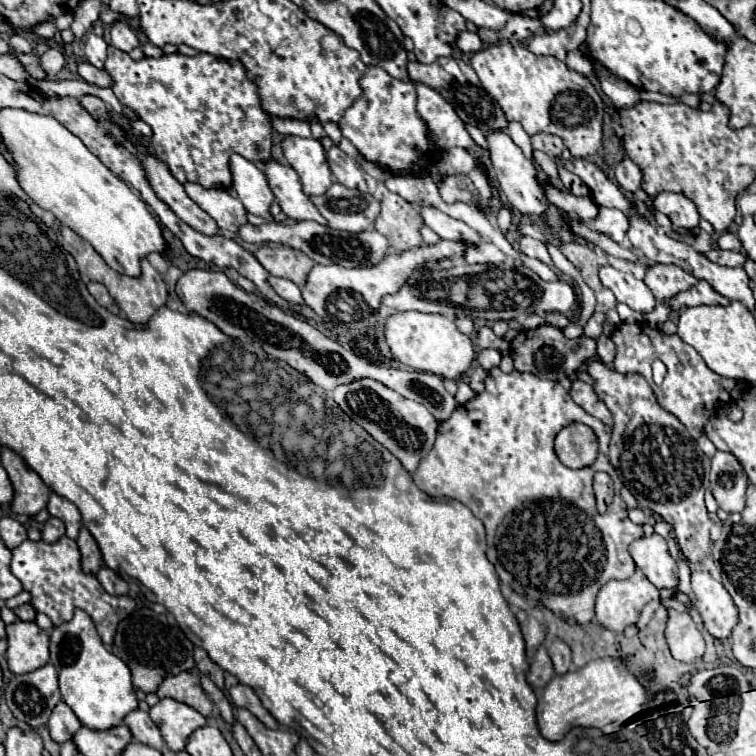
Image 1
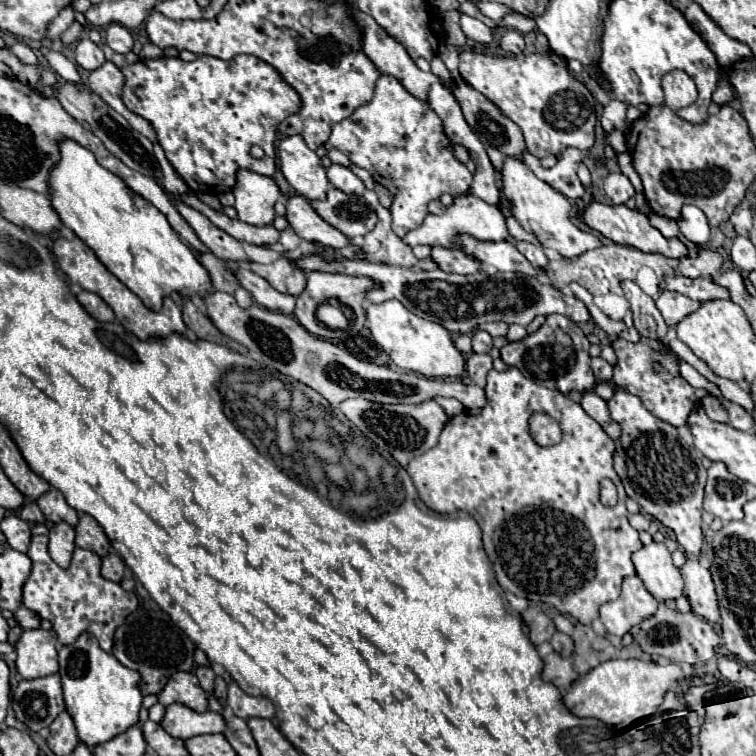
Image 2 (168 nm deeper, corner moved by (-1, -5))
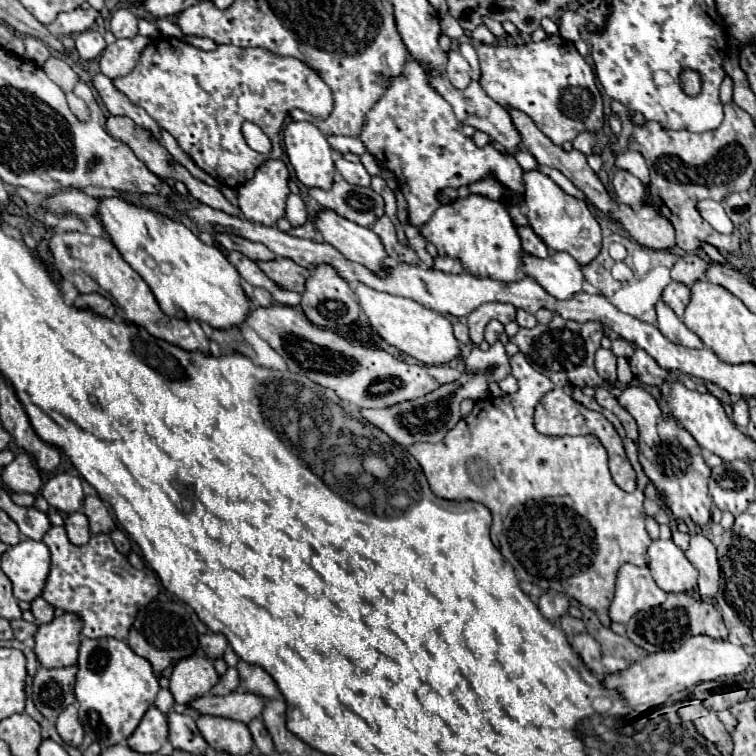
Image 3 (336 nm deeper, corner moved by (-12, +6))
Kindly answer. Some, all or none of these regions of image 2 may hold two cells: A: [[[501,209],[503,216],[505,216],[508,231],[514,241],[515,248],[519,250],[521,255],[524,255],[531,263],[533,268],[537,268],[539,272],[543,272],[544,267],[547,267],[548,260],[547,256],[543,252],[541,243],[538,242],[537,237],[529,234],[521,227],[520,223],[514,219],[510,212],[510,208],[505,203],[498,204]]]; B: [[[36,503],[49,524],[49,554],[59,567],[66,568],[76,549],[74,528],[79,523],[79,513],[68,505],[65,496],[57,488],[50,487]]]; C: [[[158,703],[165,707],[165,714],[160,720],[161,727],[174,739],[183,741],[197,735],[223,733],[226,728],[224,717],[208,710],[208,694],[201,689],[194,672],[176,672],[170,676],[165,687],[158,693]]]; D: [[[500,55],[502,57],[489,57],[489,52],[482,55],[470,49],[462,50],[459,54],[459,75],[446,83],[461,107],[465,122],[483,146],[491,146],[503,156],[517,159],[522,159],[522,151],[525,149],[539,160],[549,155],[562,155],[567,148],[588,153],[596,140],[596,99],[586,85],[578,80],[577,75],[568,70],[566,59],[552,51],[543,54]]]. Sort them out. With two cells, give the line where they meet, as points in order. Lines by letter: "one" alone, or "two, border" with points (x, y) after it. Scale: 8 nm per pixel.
A: two, border (514, 241), (516, 239), (530, 241), (541, 247)
B: two, border (49, 524), (64, 521), (74, 527)
C: two, border (165, 707), (171, 702), (180, 702), (197, 711), (207, 710)
D: two, border (459, 76), (489, 98), (520, 129), (526, 148)

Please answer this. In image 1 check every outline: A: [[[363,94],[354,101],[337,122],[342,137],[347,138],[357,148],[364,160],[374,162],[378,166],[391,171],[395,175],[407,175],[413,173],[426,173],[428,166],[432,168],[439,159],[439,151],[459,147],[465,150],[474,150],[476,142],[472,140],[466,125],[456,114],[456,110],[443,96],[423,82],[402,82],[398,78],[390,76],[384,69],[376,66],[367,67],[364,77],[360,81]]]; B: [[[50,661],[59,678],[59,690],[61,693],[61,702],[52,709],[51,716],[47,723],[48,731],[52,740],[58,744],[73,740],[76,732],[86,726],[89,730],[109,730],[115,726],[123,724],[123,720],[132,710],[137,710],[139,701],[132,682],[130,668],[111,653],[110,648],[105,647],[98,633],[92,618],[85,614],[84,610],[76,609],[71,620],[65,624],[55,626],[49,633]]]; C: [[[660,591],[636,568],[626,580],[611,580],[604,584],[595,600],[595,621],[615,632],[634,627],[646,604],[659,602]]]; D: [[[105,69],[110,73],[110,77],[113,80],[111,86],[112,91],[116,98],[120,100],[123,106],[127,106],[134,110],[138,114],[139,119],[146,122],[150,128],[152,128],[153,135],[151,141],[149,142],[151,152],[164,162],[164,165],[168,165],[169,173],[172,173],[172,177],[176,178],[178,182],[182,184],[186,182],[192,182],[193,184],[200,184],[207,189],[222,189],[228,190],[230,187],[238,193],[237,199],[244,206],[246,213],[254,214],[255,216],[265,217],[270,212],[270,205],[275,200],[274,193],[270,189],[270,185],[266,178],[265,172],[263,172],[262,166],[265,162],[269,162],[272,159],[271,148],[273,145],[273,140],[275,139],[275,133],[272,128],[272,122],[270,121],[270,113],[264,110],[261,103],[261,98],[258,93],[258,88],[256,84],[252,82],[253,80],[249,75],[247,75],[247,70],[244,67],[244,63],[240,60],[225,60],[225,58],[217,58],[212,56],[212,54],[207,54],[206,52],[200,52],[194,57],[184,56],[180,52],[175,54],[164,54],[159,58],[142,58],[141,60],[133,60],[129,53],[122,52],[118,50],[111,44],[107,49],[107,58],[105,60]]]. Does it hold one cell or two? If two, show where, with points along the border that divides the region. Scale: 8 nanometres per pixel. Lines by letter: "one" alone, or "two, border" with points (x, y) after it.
A: two, border (415, 83), (417, 112), (427, 125), (428, 132), (439, 150)
B: two, border (61, 701), (67, 705), (82, 725)
C: one
D: two, border (261, 166), (240, 153), (235, 153), (228, 163), (232, 186)

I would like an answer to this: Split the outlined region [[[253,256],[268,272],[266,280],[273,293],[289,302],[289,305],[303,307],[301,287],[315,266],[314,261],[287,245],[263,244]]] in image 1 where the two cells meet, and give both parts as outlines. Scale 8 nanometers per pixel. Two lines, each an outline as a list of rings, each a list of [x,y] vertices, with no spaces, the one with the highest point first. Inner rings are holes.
[[[263,244],[253,256],[268,275],[285,278],[299,287],[303,287],[308,273],[315,266],[306,254],[287,245]]]
[[[268,276],[266,279],[269,286],[272,287],[273,293],[276,293],[277,297],[283,298],[285,302],[289,302],[289,305],[296,305],[296,307],[303,307],[304,299],[302,297],[301,287],[286,280],[285,278],[277,278],[275,276]]]

